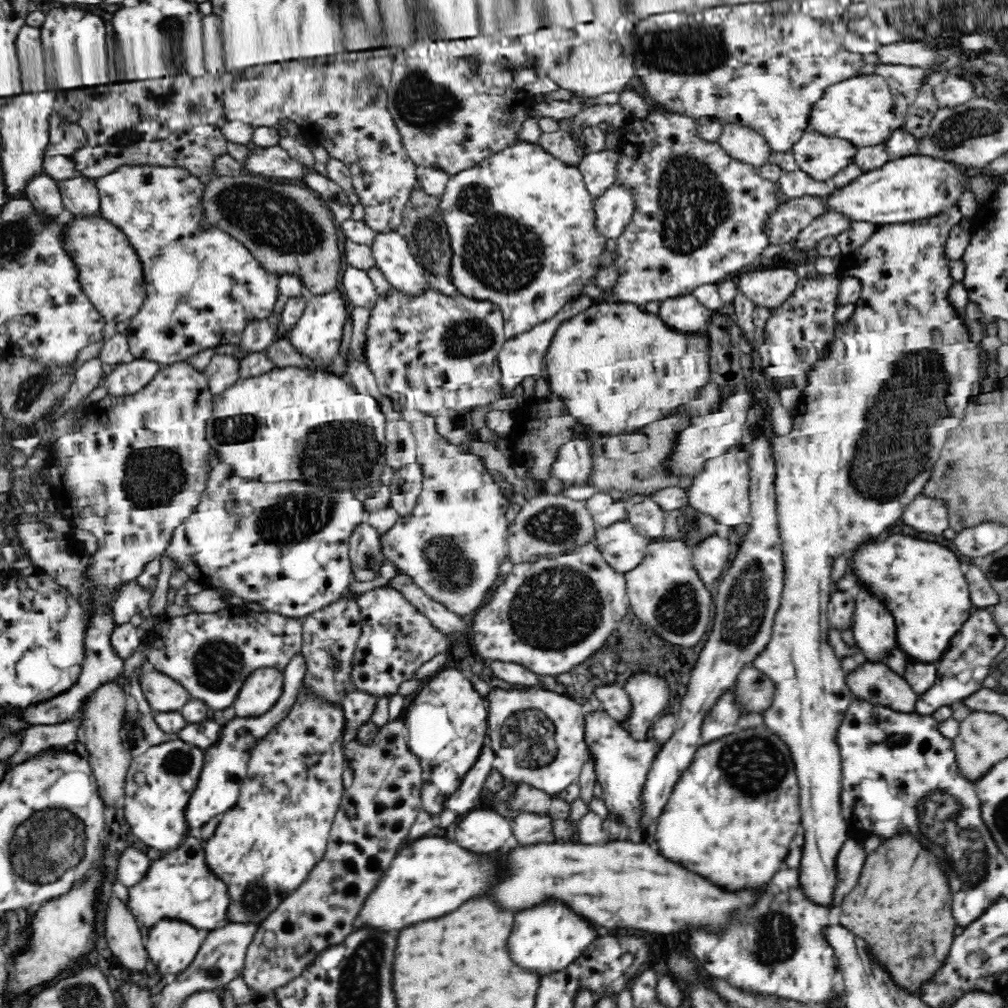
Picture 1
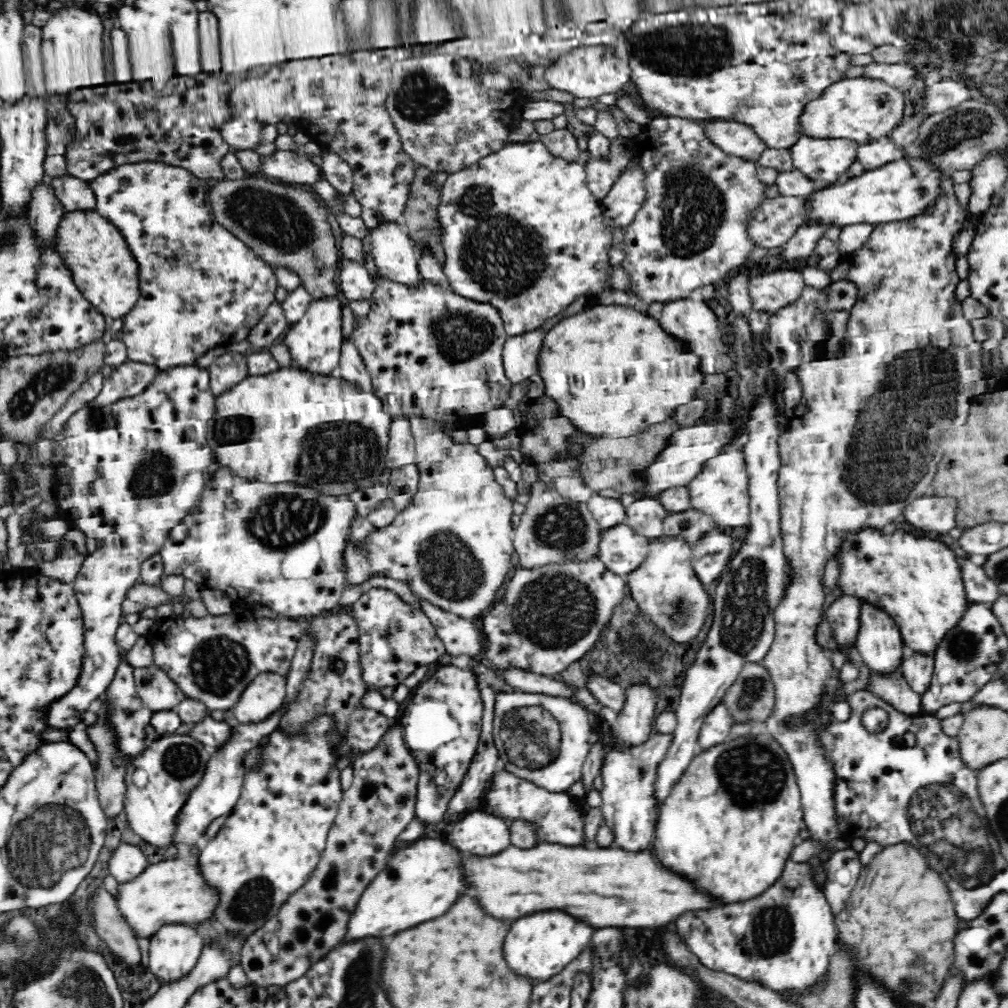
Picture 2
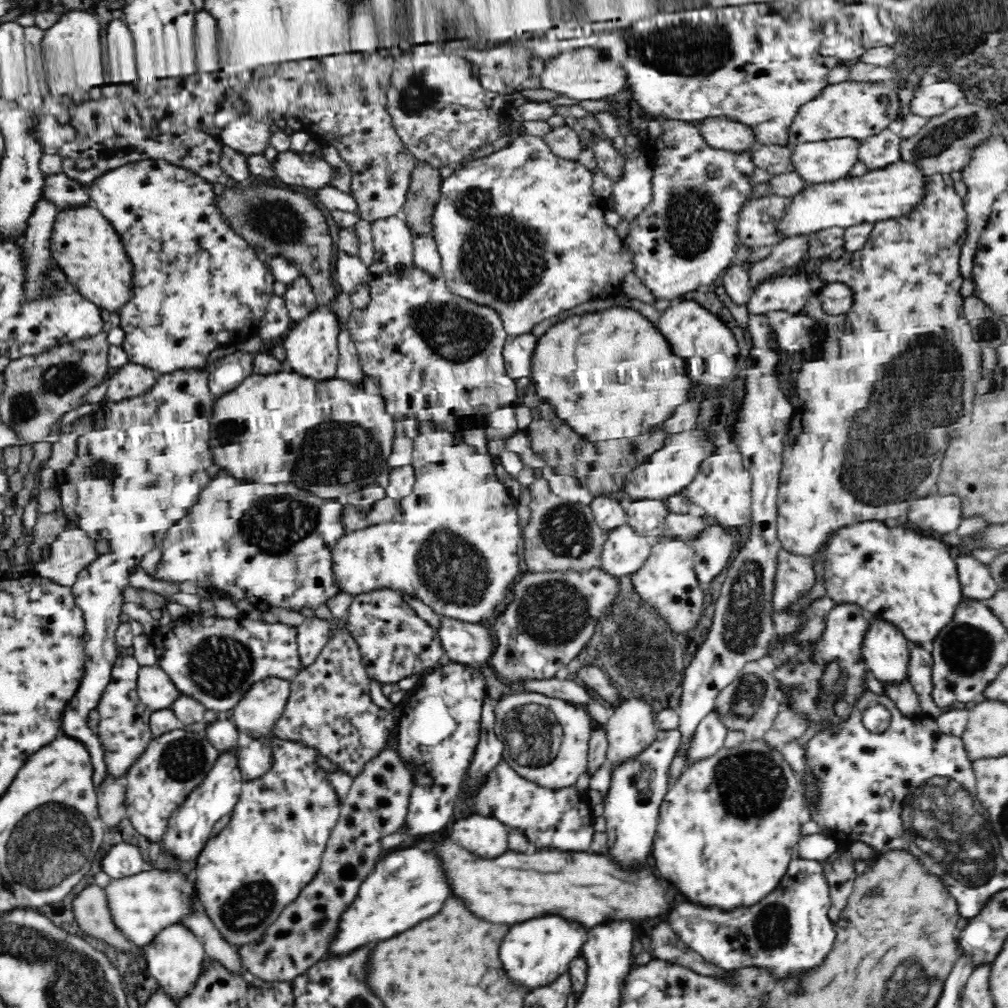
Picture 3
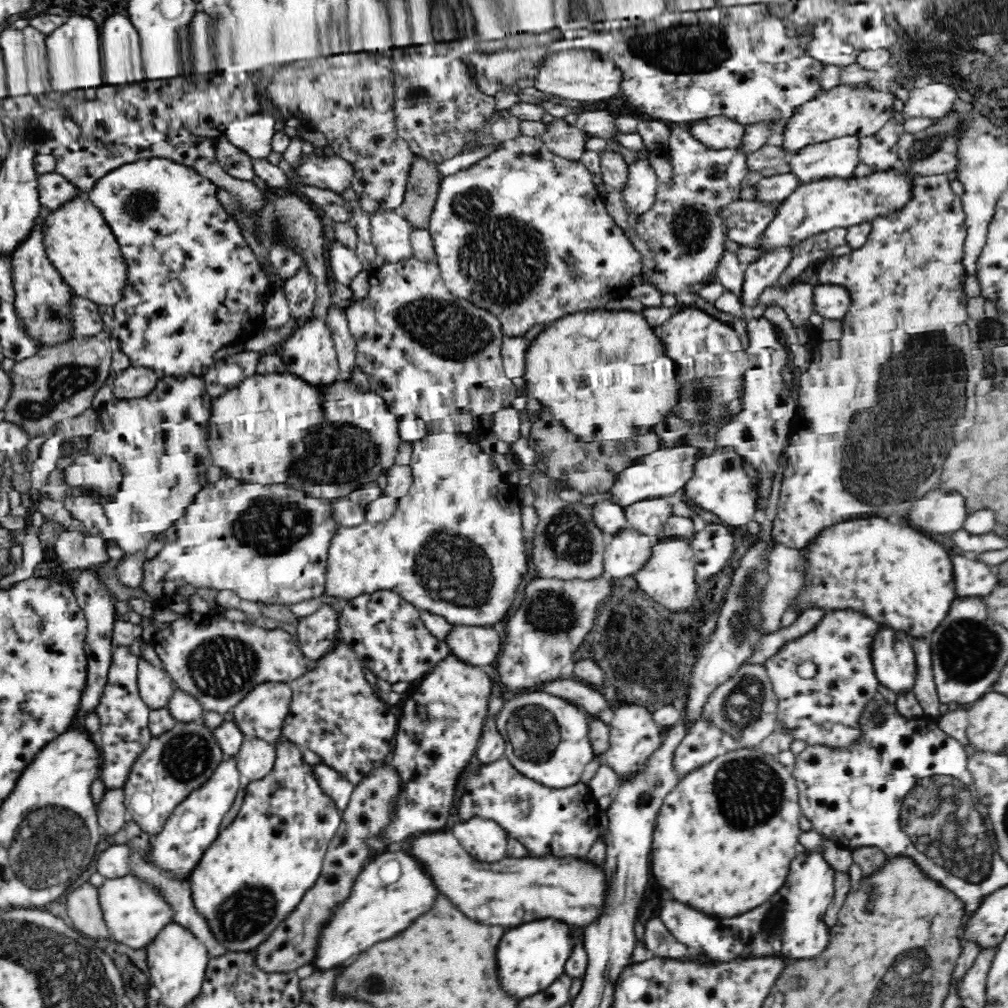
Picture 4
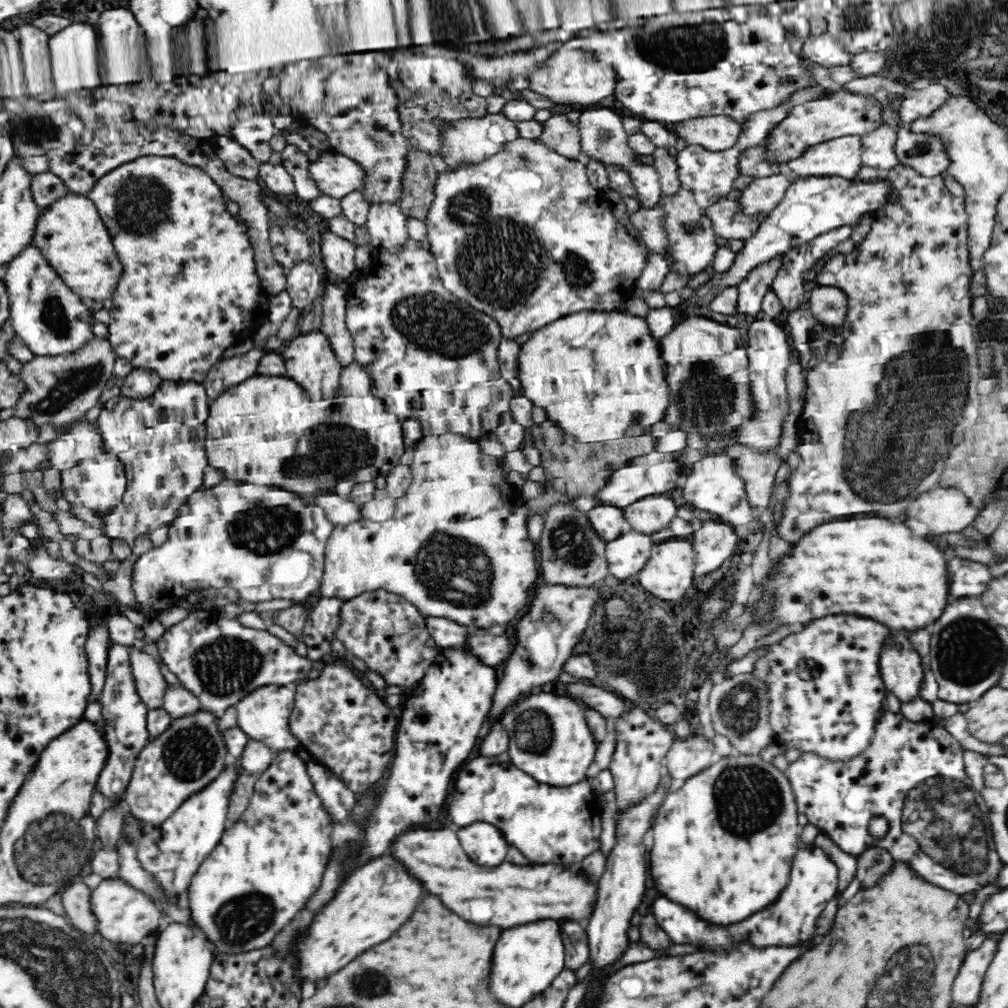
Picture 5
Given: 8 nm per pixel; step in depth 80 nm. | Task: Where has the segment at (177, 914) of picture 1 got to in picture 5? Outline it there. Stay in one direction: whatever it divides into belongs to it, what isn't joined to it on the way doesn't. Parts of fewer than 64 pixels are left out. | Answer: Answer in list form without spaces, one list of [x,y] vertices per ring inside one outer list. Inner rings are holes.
[[[115,878],[104,879],[90,891],[89,905],[95,920],[95,933],[115,943],[142,943],[149,932],[160,924],[162,918],[162,908],[158,907],[158,903],[154,903],[143,891],[134,890]]]

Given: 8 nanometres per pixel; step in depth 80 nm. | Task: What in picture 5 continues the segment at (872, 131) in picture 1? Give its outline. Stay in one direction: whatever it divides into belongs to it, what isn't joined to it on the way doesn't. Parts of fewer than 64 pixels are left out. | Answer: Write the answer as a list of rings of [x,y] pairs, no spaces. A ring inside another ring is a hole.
[[[841,87],[820,100],[794,106],[788,116],[770,130],[766,144],[762,144],[763,159],[769,164],[786,164],[802,156],[808,147],[827,140],[846,135],[866,135],[882,125],[880,106],[882,104],[876,102],[876,96],[864,98],[858,93],[852,94]]]

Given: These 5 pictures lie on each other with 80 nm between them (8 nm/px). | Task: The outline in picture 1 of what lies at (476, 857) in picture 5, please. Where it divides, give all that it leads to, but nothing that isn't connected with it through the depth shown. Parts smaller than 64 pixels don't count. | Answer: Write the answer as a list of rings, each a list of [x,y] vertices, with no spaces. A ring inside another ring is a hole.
[[[476,810],[476,812],[466,813],[464,818],[460,818],[456,824],[456,830],[454,830],[454,840],[460,848],[468,850],[468,852],[476,852],[476,854],[492,854],[492,852],[498,852],[506,846],[508,838],[513,836],[512,830],[510,830],[510,824],[504,822],[504,818],[500,818],[498,814],[490,812],[490,810]]]

